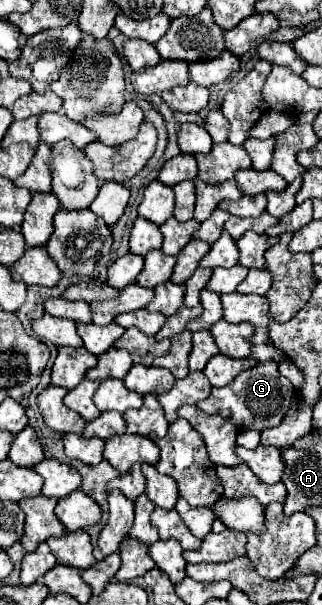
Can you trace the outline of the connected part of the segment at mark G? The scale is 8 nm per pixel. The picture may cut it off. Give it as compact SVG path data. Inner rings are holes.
M264 362L256 364L254 368L240 372L238 378L234 378L230 384L222 388L212 388L210 396L196 406L202 408L206 414L218 414L232 422L238 430L266 430L274 428L280 424L284 414L290 410L294 402L296 392L292 390L292 384L278 374L278 364L276 362Z

